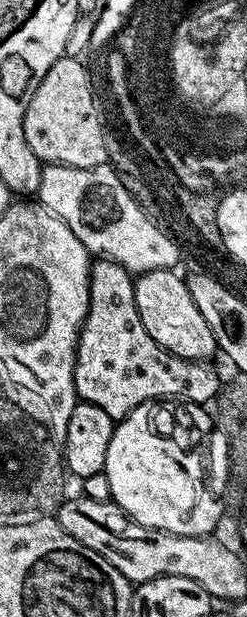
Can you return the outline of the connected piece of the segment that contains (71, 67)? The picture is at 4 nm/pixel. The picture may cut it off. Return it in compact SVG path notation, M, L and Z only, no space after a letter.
M64 57L45 73L23 115L25 141L44 164L101 167L108 162L107 139L91 92L91 75L75 59Z

